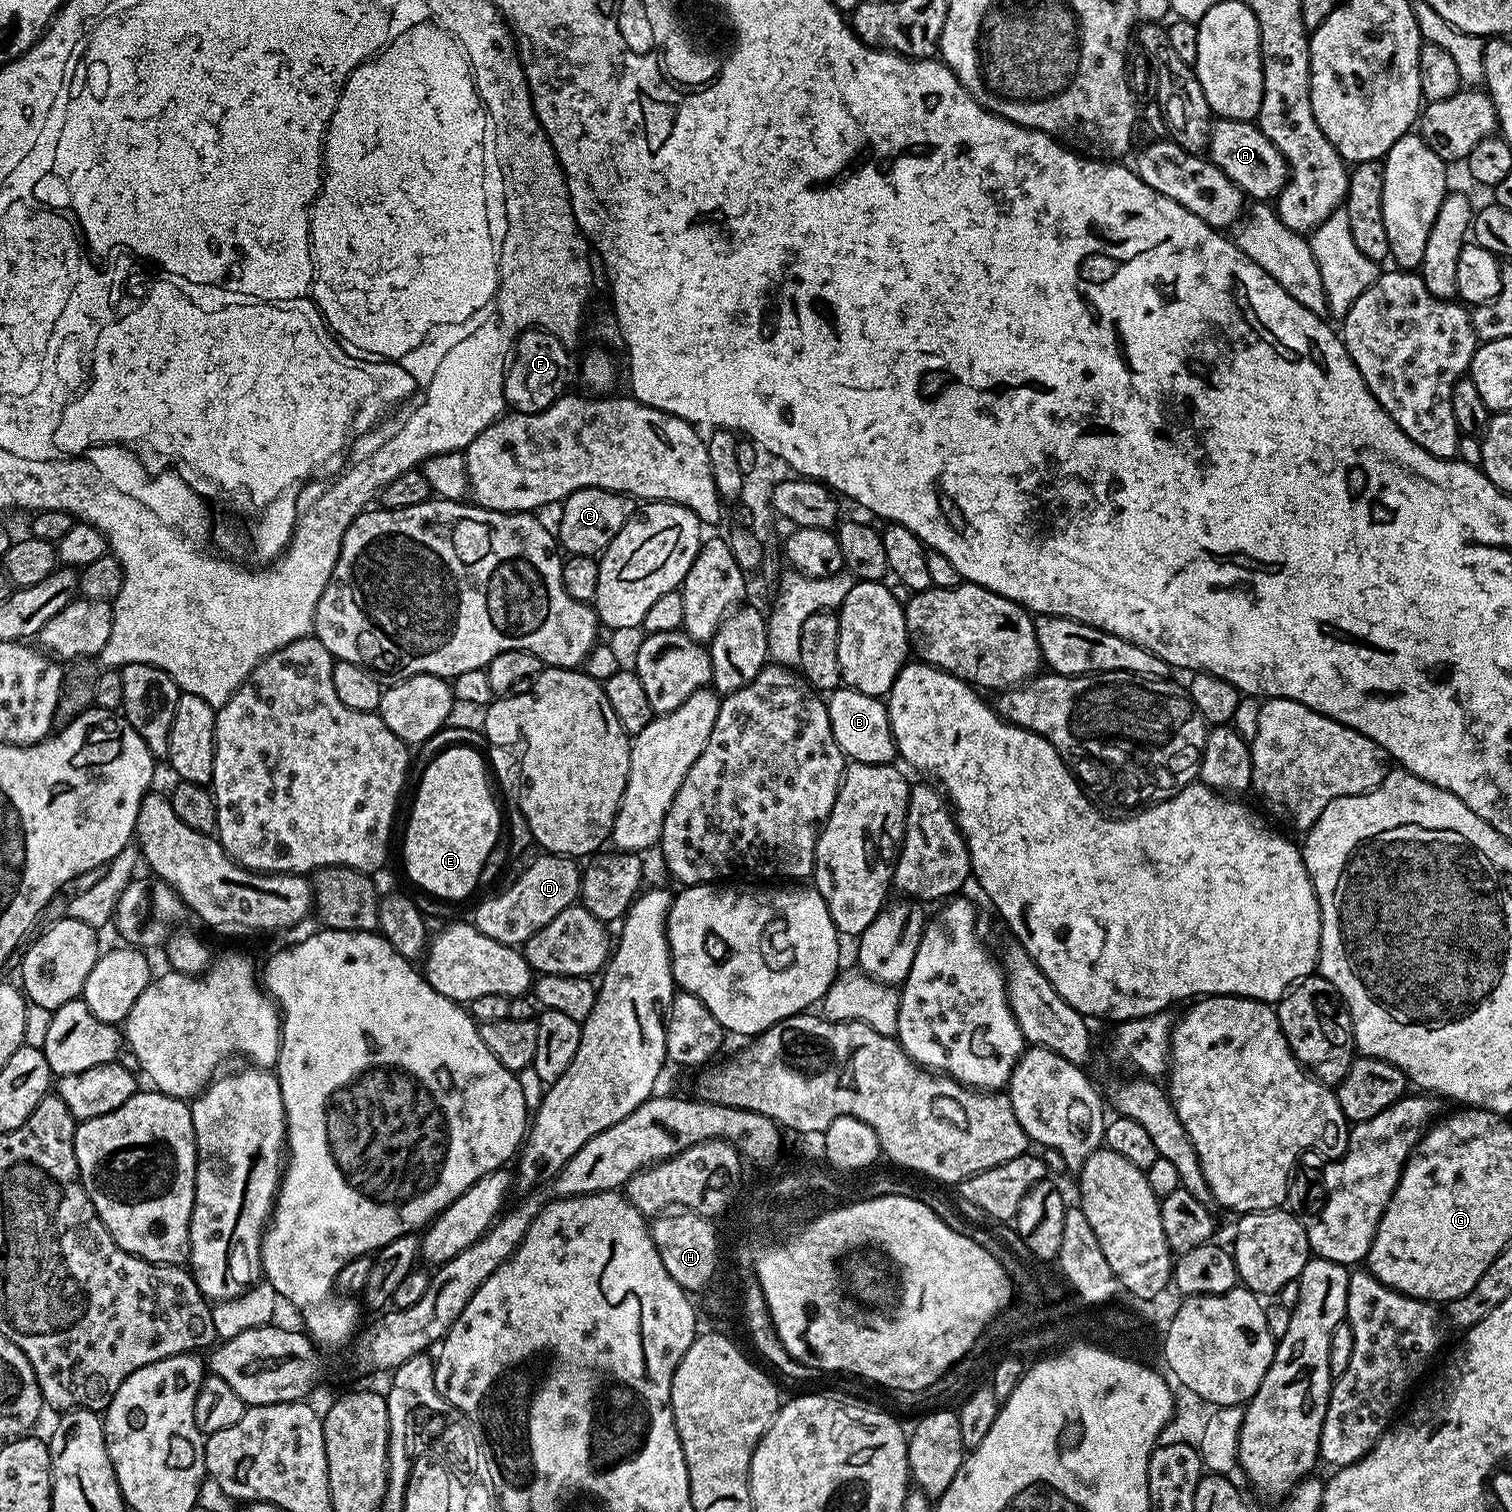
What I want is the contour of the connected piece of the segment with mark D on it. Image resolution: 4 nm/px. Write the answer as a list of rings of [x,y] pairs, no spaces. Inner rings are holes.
[[[537,855],[536,860],[526,871],[519,873],[516,881],[505,892],[484,900],[470,916],[471,923],[486,938],[494,938],[494,942],[502,942],[513,946],[523,946],[528,939],[542,926],[546,926],[562,910],[573,907],[580,894],[580,874],[582,868],[573,857]]]

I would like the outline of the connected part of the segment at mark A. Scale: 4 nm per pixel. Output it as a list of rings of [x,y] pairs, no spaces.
[[[1217,119],[1208,135],[1206,156],[1218,166],[1218,170],[1222,170],[1222,174],[1226,174],[1226,178],[1230,178],[1230,182],[1234,182],[1234,186],[1244,191],[1245,197],[1256,202],[1275,201],[1288,180],[1286,158],[1250,120]]]

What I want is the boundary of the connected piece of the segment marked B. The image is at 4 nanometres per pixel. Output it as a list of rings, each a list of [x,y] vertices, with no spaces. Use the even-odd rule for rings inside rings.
[[[841,686],[827,697],[826,703],[834,742],[838,742],[849,761],[858,764],[892,764],[897,759],[888,706],[881,697],[867,696],[853,688]]]

